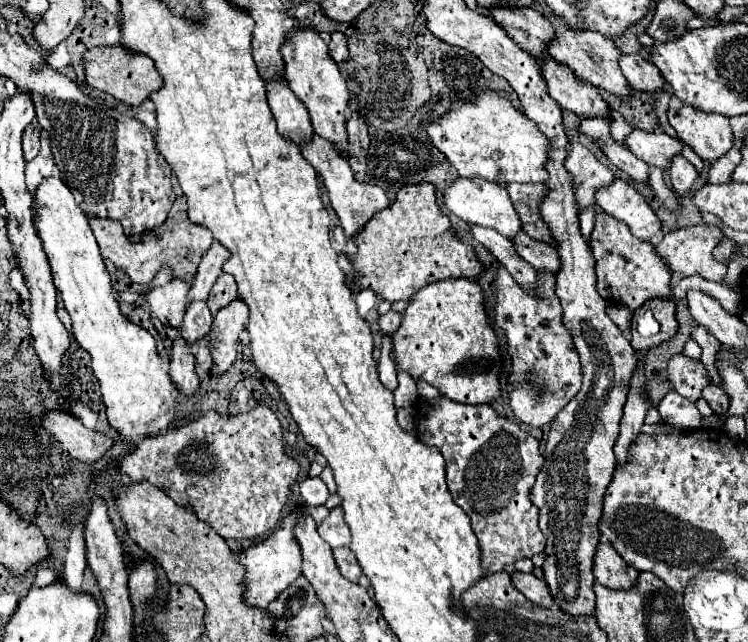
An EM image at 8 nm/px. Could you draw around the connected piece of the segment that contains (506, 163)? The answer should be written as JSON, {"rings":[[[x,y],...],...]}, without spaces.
{"rings":[[[490,89],[478,93],[472,101],[452,101],[452,107],[436,123],[430,123],[426,131],[460,177],[478,175],[502,185],[512,181],[544,183],[548,179],[548,171],[544,169],[548,139],[508,99]]]}

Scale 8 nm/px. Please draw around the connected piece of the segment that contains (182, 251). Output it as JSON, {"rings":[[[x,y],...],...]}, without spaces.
{"rings":[[[184,195],[176,197],[176,201],[168,213],[168,219],[162,225],[146,231],[140,241],[130,241],[124,233],[116,231],[114,221],[110,221],[110,219],[98,219],[94,215],[88,219],[90,219],[90,227],[96,235],[96,241],[100,245],[102,257],[110,259],[118,269],[126,271],[128,277],[132,279],[132,283],[138,283],[144,287],[150,287],[150,283],[154,281],[154,275],[162,267],[170,267],[174,279],[192,283],[198,263],[200,263],[200,257],[212,245],[212,233],[208,233],[208,229],[200,229],[200,225],[192,225],[188,221]]]}

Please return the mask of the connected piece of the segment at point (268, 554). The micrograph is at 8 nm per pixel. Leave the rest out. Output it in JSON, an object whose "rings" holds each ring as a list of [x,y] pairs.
{"rings":[[[290,513],[288,517],[284,517],[282,525],[268,539],[238,553],[238,561],[246,569],[244,581],[242,581],[242,589],[244,589],[242,597],[246,605],[266,609],[270,601],[274,601],[292,581],[296,581],[296,577],[300,577],[300,547],[292,537],[296,519],[298,515]]]}

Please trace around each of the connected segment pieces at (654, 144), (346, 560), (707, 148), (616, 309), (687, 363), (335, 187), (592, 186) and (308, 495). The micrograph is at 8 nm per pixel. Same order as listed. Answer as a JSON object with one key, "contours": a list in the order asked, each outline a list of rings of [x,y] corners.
{"contours":[[[[634,129],[628,137],[626,137],[626,147],[644,163],[660,167],[660,169],[668,169],[672,157],[676,153],[680,153],[682,143],[678,139],[668,137],[664,131],[640,131]]],[[[340,547],[340,549],[334,549],[334,559],[336,559],[336,565],[340,569],[340,573],[348,579],[348,581],[356,581],[362,573],[354,553],[348,549],[348,547]]],[[[682,105],[680,109],[668,109],[668,121],[678,137],[706,163],[712,163],[732,147],[732,129],[724,115],[712,115],[692,105]]],[[[608,305],[606,313],[608,313],[608,317],[610,317],[622,331],[628,329],[630,319],[632,319],[632,311],[628,311],[628,307],[624,307],[624,305]]],[[[684,355],[672,357],[672,361],[668,363],[668,379],[670,379],[672,387],[682,397],[690,399],[698,407],[702,417],[712,417],[714,415],[714,411],[710,409],[710,405],[702,397],[704,385],[710,385],[708,373],[702,367],[702,363],[686,359]]],[[[314,133],[310,143],[300,145],[300,153],[302,153],[304,159],[308,159],[310,165],[314,165],[314,169],[322,177],[324,187],[328,189],[330,205],[336,211],[346,237],[354,237],[354,233],[358,233],[364,227],[364,223],[374,217],[374,213],[388,207],[388,197],[378,185],[366,185],[366,183],[352,181],[352,171],[350,171],[350,165],[346,161],[346,157],[328,139]]],[[[572,143],[564,165],[574,175],[574,191],[576,191],[578,209],[588,205],[596,207],[596,199],[594,199],[596,189],[600,185],[610,185],[614,179],[614,173],[610,171],[610,167],[598,161],[596,155],[580,143]]],[[[306,477],[300,481],[300,495],[306,505],[324,505],[328,499],[328,489],[320,477]]]]}

